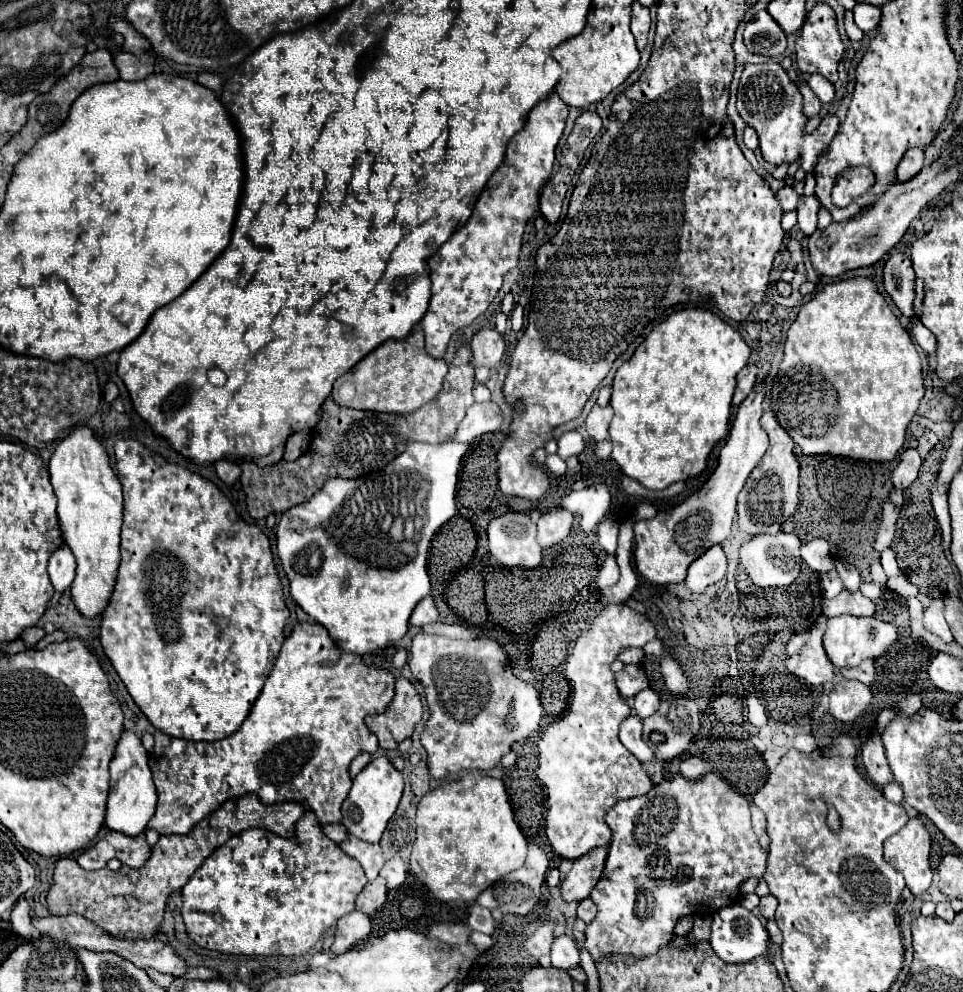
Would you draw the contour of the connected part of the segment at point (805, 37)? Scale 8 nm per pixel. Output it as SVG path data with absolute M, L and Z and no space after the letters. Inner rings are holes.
M819 3L811 9L811 13L807 15L807 21L801 29L801 35L797 39L797 67L803 75L813 75L819 73L823 77L827 77L831 83L837 81L837 65L841 61L845 53L841 35L837 31L837 23L835 23L835 13L827 3Z

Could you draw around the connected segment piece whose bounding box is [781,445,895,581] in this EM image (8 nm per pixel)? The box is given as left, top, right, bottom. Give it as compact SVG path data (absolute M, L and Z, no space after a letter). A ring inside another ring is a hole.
M795 447L795 457L801 463L801 489L797 511L783 523L783 531L795 533L801 543L807 543L815 537L823 537L831 545L831 555L835 559L847 559L853 563L863 581L871 581L869 567L879 561L879 553L873 549L881 501L891 491L891 471L895 463L871 463L857 461L835 455L815 455L807 457L801 453L801 447ZM845 531L845 537L843 537ZM849 531L849 533L847 533ZM851 553L851 555L849 555Z

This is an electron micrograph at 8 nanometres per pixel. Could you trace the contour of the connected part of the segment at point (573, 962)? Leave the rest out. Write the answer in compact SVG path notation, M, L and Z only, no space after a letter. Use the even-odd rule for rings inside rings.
M567 935L555 937L553 947L551 947L551 961L553 961L553 967L565 969L565 971L577 967L581 959L579 959L579 949L575 941Z

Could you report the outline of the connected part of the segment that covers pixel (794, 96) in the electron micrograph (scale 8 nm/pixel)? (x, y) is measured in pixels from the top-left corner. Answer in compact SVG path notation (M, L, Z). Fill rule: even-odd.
M757 63L757 65L747 65L743 69L737 91L737 111L743 117L743 121L757 131L759 147L767 163L791 165L799 159L801 167L807 173L813 173L817 159L829 147L841 125L841 121L835 115L827 114L814 132L807 133L805 131L807 117L803 115L803 97L779 63Z

